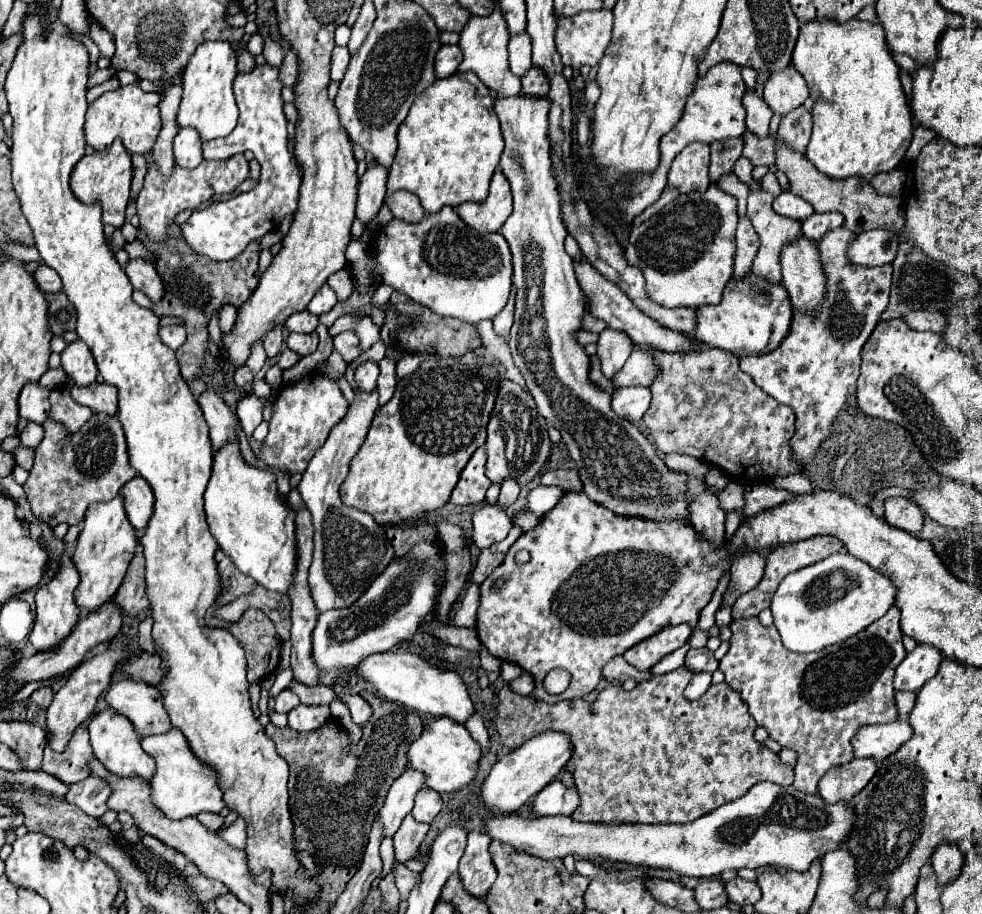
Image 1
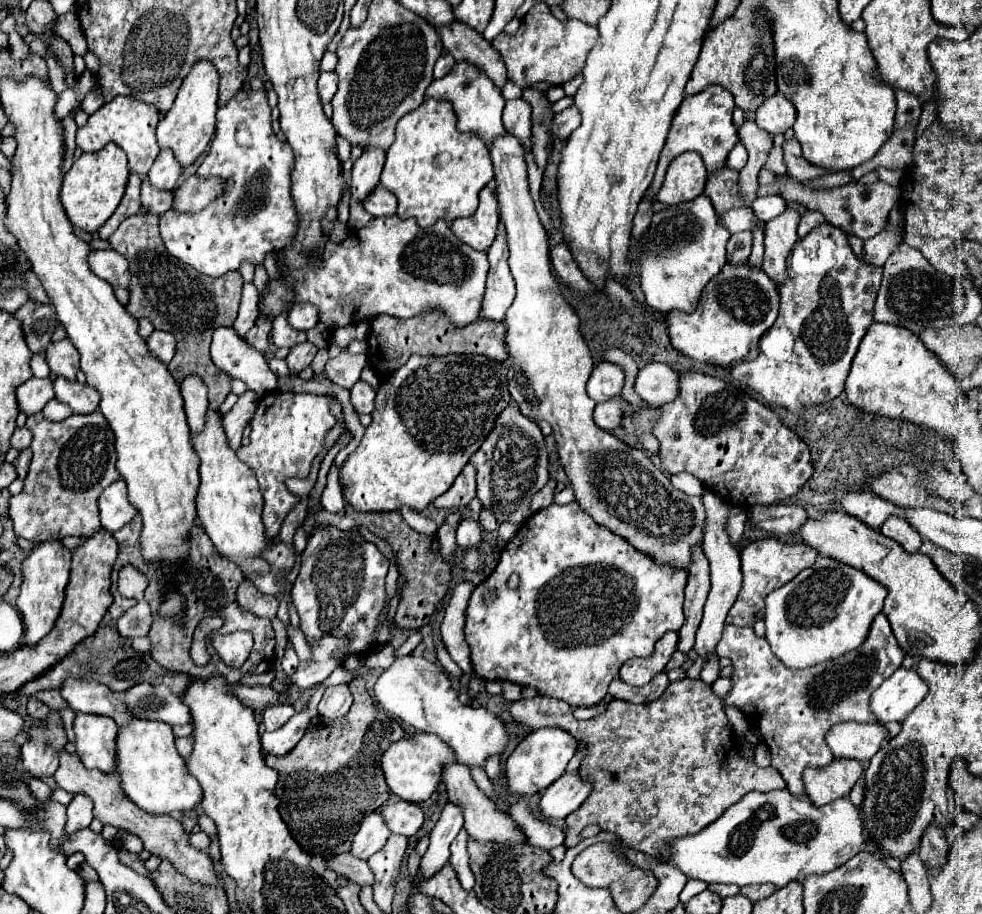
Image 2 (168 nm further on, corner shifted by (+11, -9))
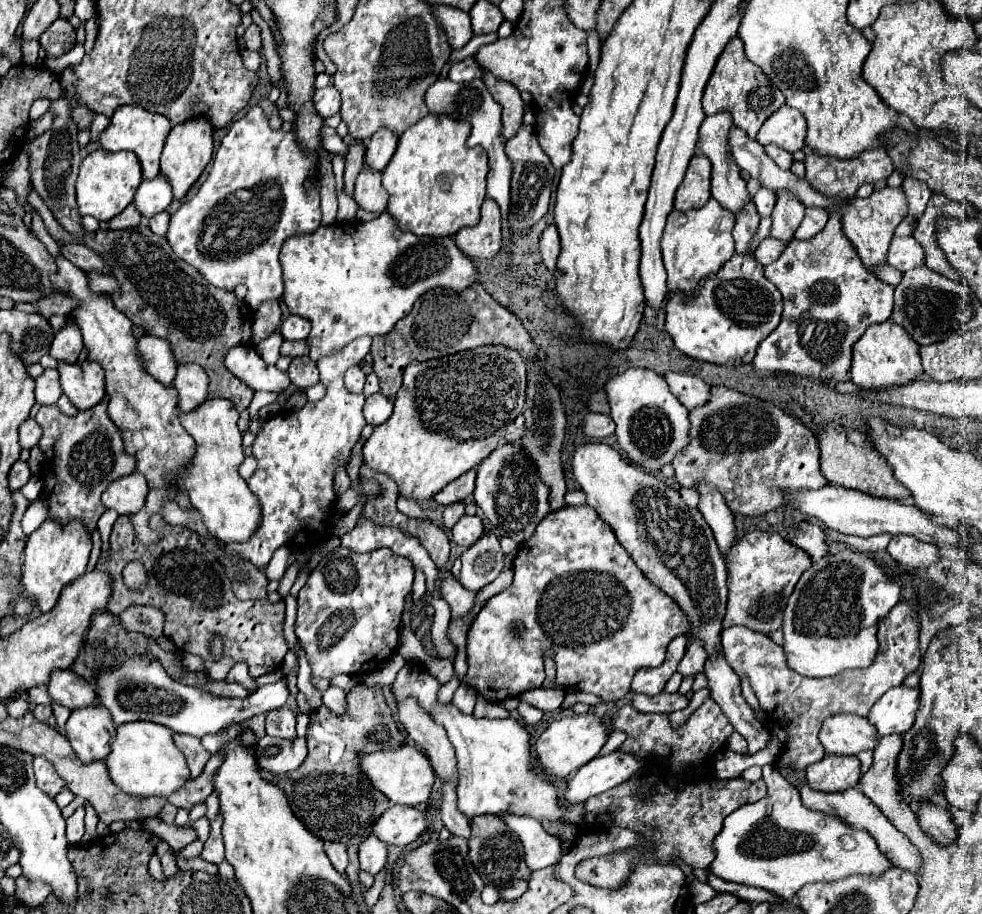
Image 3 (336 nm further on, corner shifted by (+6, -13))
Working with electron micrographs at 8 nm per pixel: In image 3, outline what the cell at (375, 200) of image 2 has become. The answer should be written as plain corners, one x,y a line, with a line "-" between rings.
363,164
361,172
355,180
353,198
367,212
375,212
375,214
385,212
389,194
381,186
381,172
375,172
367,164

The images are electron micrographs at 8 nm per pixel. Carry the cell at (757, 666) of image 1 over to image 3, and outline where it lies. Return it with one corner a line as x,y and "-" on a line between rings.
899,602
887,618
879,624
879,652
869,668
863,670
845,670
837,676
829,678
807,678
795,674
787,666
787,658
783,648
775,644
769,636
761,632
747,630
743,626
733,626
723,630
723,652
729,666
735,670
737,676
747,676
751,682
753,692
759,698
761,708
771,716
777,718
777,724
789,732
789,740
781,750
781,766
793,766
795,770
807,768
813,762
819,762
825,756
825,750
817,738
823,720
831,714
851,712
859,716
867,716
871,706
893,686
903,684
903,680
915,672
921,664
919,652
919,628
921,616
919,608
909,602

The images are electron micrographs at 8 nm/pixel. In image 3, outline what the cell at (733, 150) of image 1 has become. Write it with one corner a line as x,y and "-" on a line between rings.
749,202
749,204
741,210
741,214
737,214
737,218
735,218
735,228
733,228
735,252
737,252
737,254
751,254
751,240
755,238
759,220
761,220
761,218
759,218
753,202

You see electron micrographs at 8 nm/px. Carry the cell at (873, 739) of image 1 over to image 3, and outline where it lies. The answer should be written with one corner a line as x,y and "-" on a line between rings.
833,714
829,718
825,718
821,732
819,732
819,740
825,748
827,754
845,754
845,756
855,756
861,750
873,750
877,746
877,732
871,726
871,722
863,716
857,714

